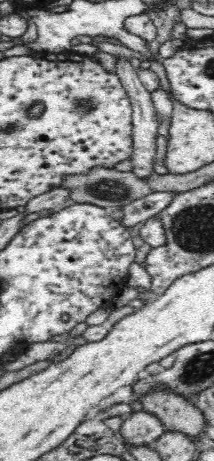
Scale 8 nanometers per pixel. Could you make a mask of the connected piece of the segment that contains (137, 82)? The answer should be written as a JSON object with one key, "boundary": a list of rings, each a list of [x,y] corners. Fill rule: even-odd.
{"boundary":[[[123,57],[119,58],[120,60],[116,60],[116,73],[129,95],[132,106],[132,151],[129,158],[133,166],[132,172],[139,178],[149,178],[154,172],[153,164],[155,164],[155,151],[157,148],[155,139],[158,135],[157,130],[159,130],[160,122],[157,119],[157,111],[155,105],[153,105],[150,91],[146,89],[129,60]]]}

